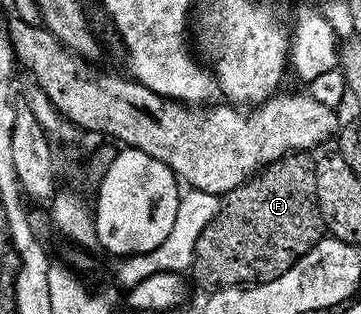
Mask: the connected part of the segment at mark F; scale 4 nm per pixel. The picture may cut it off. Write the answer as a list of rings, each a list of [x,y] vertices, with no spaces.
[[[307,153],[287,154],[273,166],[261,170],[259,175],[244,186],[230,192],[220,203],[220,211],[198,240],[196,259],[190,271],[191,277],[207,292],[235,290],[250,286],[263,286],[265,282],[278,280],[284,273],[307,256],[326,237],[321,203],[312,202],[316,194],[316,166]]]

